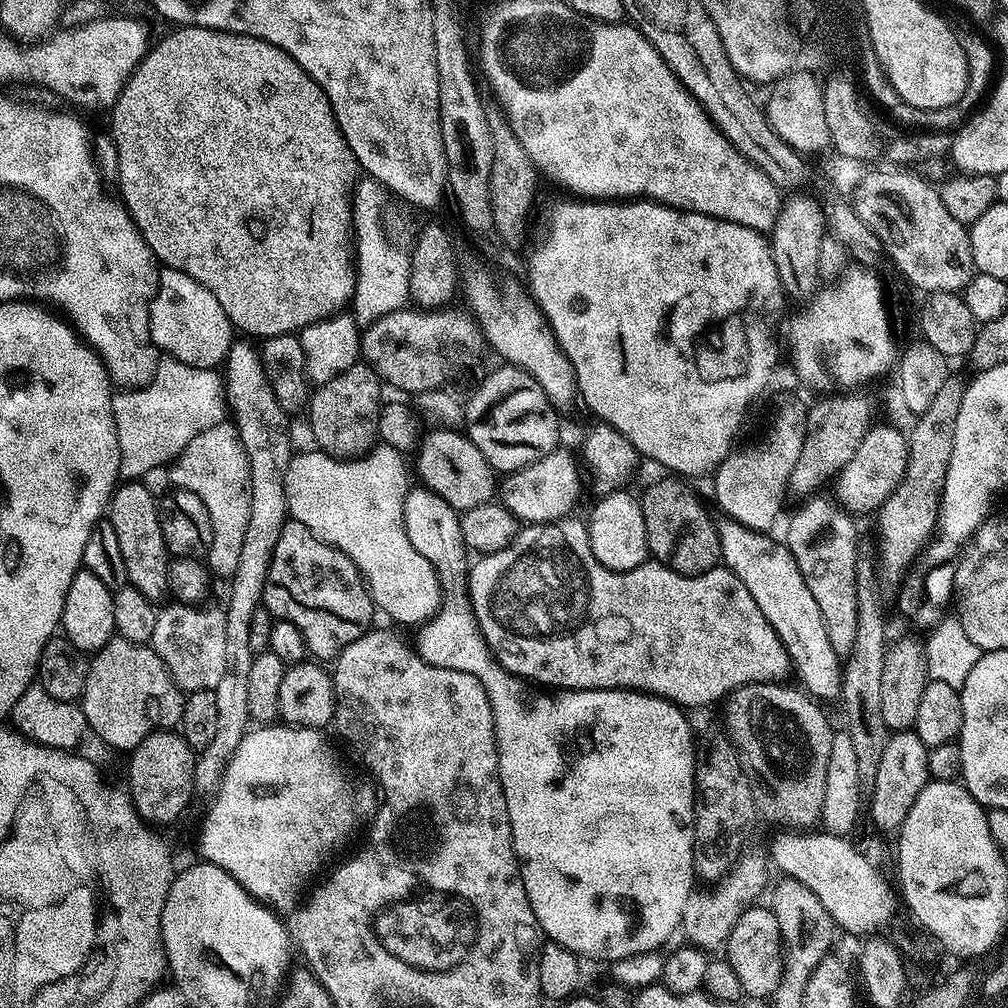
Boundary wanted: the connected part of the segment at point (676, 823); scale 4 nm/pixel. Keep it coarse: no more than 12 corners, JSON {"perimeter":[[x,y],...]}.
{"perimeter":[[454,508],[427,664],[492,707],[520,877],[581,958],[655,952],[693,894],[679,704],[535,696],[488,649]]}

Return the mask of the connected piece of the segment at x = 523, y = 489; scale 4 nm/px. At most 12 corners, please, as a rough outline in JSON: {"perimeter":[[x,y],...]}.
{"perimeter":[[557,446],[511,473],[502,503],[517,521],[563,520],[580,468]]}

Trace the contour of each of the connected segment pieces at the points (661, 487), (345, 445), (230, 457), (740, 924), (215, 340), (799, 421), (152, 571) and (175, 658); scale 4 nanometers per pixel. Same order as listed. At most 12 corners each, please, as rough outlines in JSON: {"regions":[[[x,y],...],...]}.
{"regions":[[[683,479],[639,497],[655,563],[697,576],[721,563],[717,521]],[[357,362],[311,393],[315,447],[354,460],[378,444],[382,381]],[[235,423],[210,426],[170,465],[202,498],[206,564],[230,578],[248,521],[248,459]],[[751,906],[726,943],[744,996],[771,997],[781,939],[768,906]],[[160,268],[150,334],[161,353],[219,369],[234,329],[190,274]],[[774,402],[760,438],[713,475],[723,515],[771,531],[805,441],[807,403]],[[142,482],[112,494],[118,534],[131,587],[169,595],[170,553],[157,497]],[[165,603],[150,647],[181,692],[226,671],[218,607]]]}

